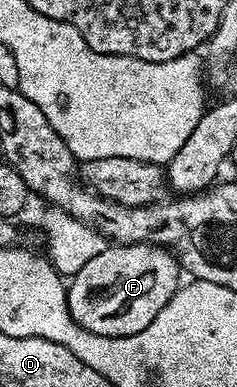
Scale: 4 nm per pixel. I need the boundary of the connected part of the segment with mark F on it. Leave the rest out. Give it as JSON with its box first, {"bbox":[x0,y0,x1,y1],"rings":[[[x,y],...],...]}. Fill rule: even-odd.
{"bbox":[67,243,181,339],"rings":[[[124,243],[122,245],[109,245],[97,257],[93,257],[84,265],[77,269],[75,275],[70,276],[67,288],[67,304],[69,313],[77,325],[89,329],[89,333],[98,335],[108,335],[110,339],[117,337],[129,337],[141,333],[145,325],[169,305],[169,301],[175,296],[176,291],[181,286],[181,268],[176,256],[172,255],[166,247],[161,247],[157,243]]]}

